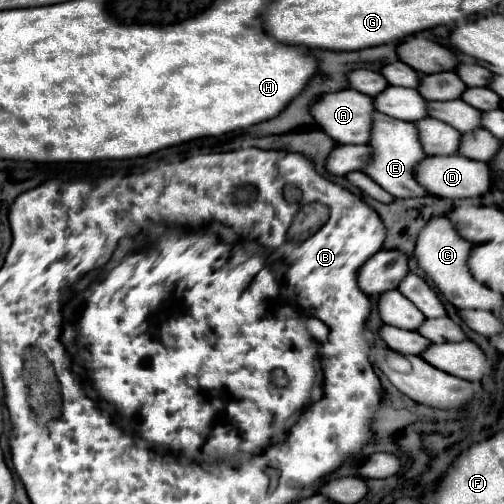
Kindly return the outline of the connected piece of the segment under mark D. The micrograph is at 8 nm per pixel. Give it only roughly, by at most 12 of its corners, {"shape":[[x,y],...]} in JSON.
{"shape":[[430,156],[418,180],[440,198],[478,198],[490,168],[466,156]]}

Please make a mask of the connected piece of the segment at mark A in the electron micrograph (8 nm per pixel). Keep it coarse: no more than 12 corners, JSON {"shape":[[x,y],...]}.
{"shape":[[352,88],[326,94],[312,116],[328,136],[370,142],[374,98]]}

